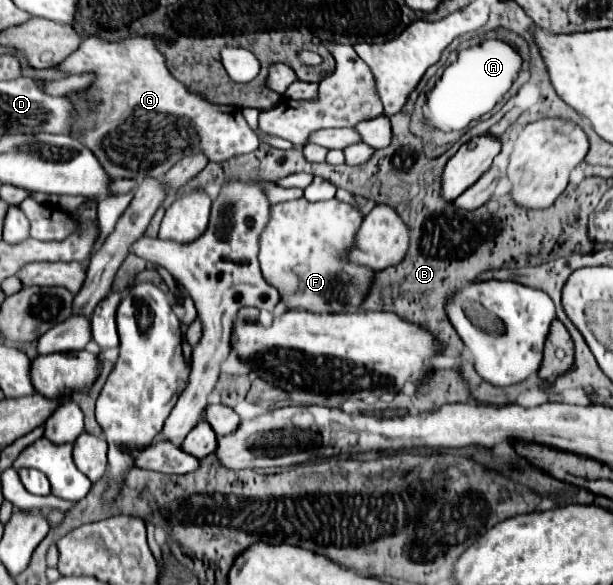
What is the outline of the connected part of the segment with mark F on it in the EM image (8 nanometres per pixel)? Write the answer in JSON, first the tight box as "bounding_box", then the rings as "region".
{"bounding_box":[259,197,377,313],"region":[[[305,197],[297,201],[285,201],[273,205],[271,221],[267,223],[261,235],[261,251],[259,263],[265,281],[275,287],[281,295],[285,309],[305,309],[311,313],[347,313],[347,311],[361,311],[369,289],[373,287],[373,279],[377,275],[375,269],[353,263],[349,255],[349,247],[355,247],[355,235],[363,223],[365,215],[357,211],[357,207],[349,203],[341,203],[337,199],[309,203]]]}

